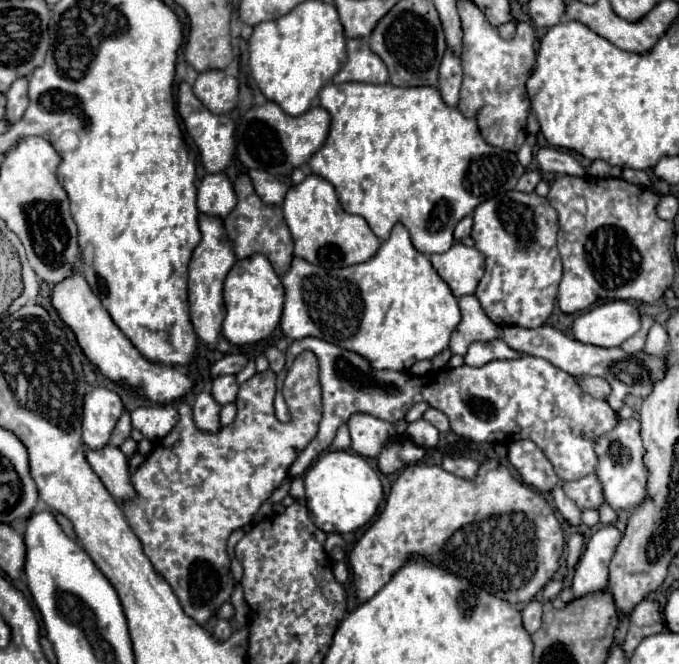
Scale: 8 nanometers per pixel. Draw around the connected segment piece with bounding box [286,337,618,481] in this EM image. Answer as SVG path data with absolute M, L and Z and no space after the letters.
M304 337L292 341L288 347L286 365L292 365L292 361L306 349L318 359L324 411L316 437L290 467L290 477L302 477L306 469L330 449L336 429L344 425L352 413L368 413L396 423L414 403L420 401L446 413L452 433L462 441L488 441L500 445L520 439L534 441L554 465L560 481L576 481L594 473L596 453L592 453L590 437L614 429L618 421L614 409L606 401L584 393L572 375L554 367L550 361L532 355L522 355L510 361L490 361L484 367L462 365L458 369L444 369L418 377L404 371L376 371L358 353L318 337Z

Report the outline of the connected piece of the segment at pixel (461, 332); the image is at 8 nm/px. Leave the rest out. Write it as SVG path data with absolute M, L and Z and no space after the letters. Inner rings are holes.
M464 295L458 299L458 307L462 313L462 321L454 329L450 337L448 349L456 355L464 355L468 345L474 341L492 341L498 339L502 329L488 319L488 315L482 311L480 301L476 295Z

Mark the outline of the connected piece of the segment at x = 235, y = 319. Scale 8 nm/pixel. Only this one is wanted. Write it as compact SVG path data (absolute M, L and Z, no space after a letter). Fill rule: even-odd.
M252 255L236 261L224 281L224 305L226 317L222 323L222 335L234 345L250 345L264 341L280 323L284 303L284 287L274 273L270 261L264 255Z

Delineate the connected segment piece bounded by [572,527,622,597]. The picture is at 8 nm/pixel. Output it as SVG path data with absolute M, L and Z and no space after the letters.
M600 527L586 543L586 551L574 573L572 589L576 597L600 591L608 583L608 565L620 543L622 533L616 527Z

